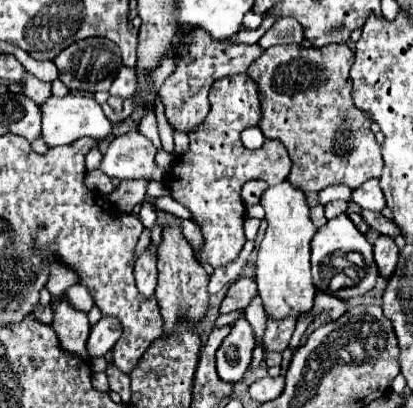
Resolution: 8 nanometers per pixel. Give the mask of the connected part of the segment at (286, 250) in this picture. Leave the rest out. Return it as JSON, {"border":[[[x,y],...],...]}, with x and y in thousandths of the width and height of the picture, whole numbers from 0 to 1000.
{"border":[[[685,444],[680,453],[646,458],[632,502],[642,512],[646,566],[627,600],[622,620],[622,674],[617,694],[627,728],[637,738],[642,767],[651,782],[676,787],[690,777],[719,782],[758,757],[763,699],[753,689],[753,586],[763,576],[763,551],[748,537],[748,502],[738,498],[738,473],[714,463],[705,449]]]}

